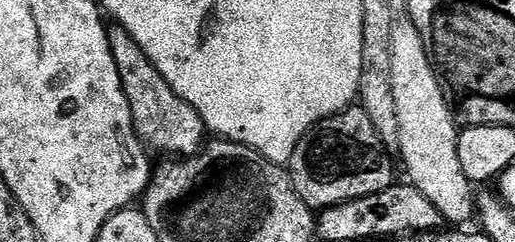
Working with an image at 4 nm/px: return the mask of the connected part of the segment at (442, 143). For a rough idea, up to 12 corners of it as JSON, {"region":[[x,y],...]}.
{"region":[[418,29],[390,37],[399,158],[452,225],[474,219],[460,131]]}

